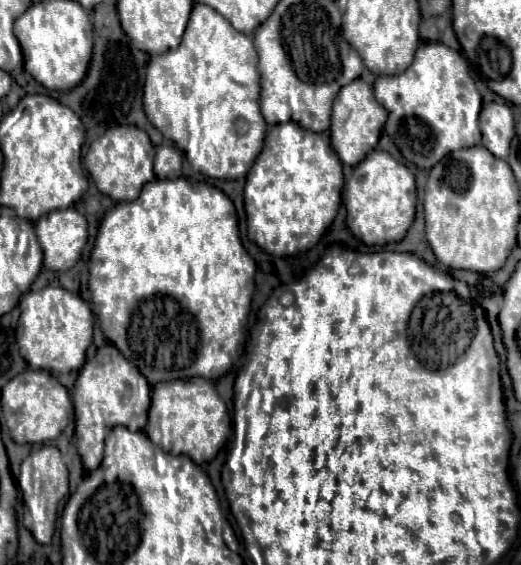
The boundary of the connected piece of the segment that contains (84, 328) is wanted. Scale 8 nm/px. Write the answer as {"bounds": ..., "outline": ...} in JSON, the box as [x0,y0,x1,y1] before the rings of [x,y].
{"bounds":[16,286,93,374],"outline":[[[47,286],[43,290],[23,294],[19,310],[21,318],[16,327],[16,341],[19,352],[31,368],[51,370],[55,374],[81,370],[85,350],[93,340],[93,314],[79,294],[59,286]]]}

